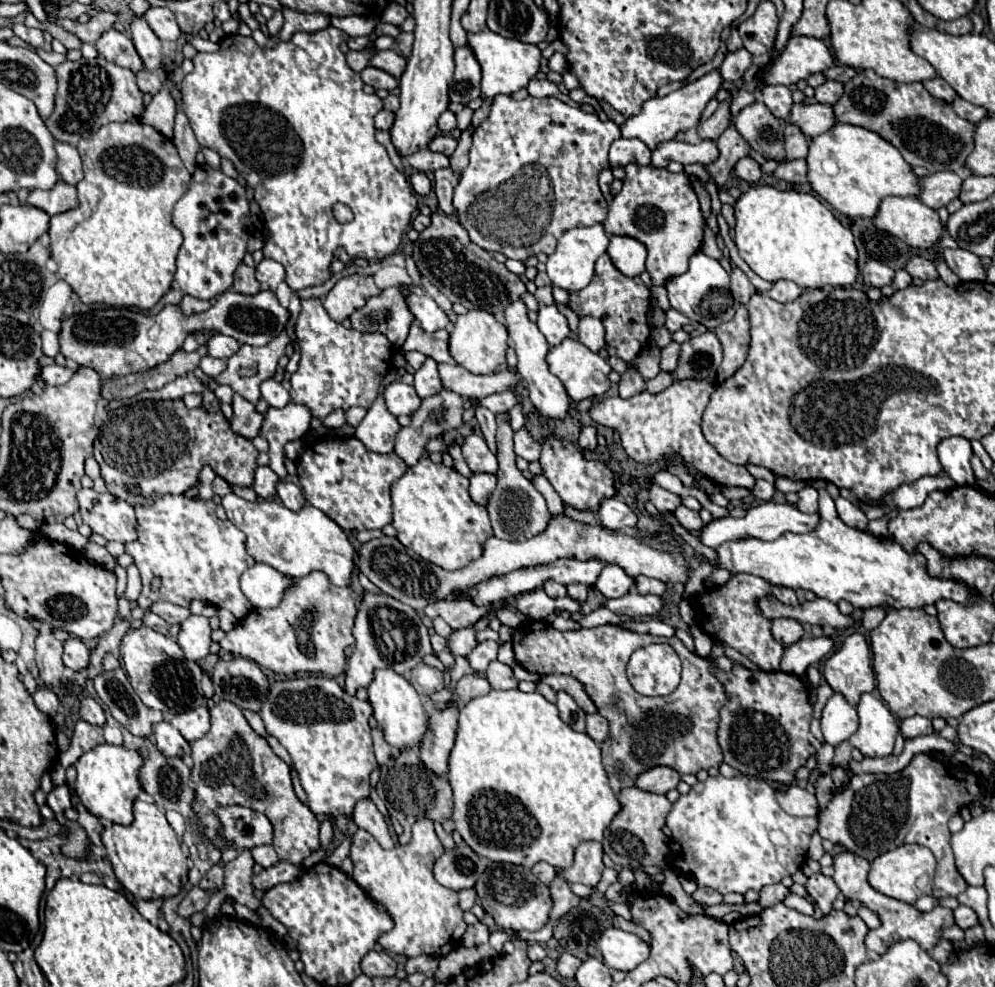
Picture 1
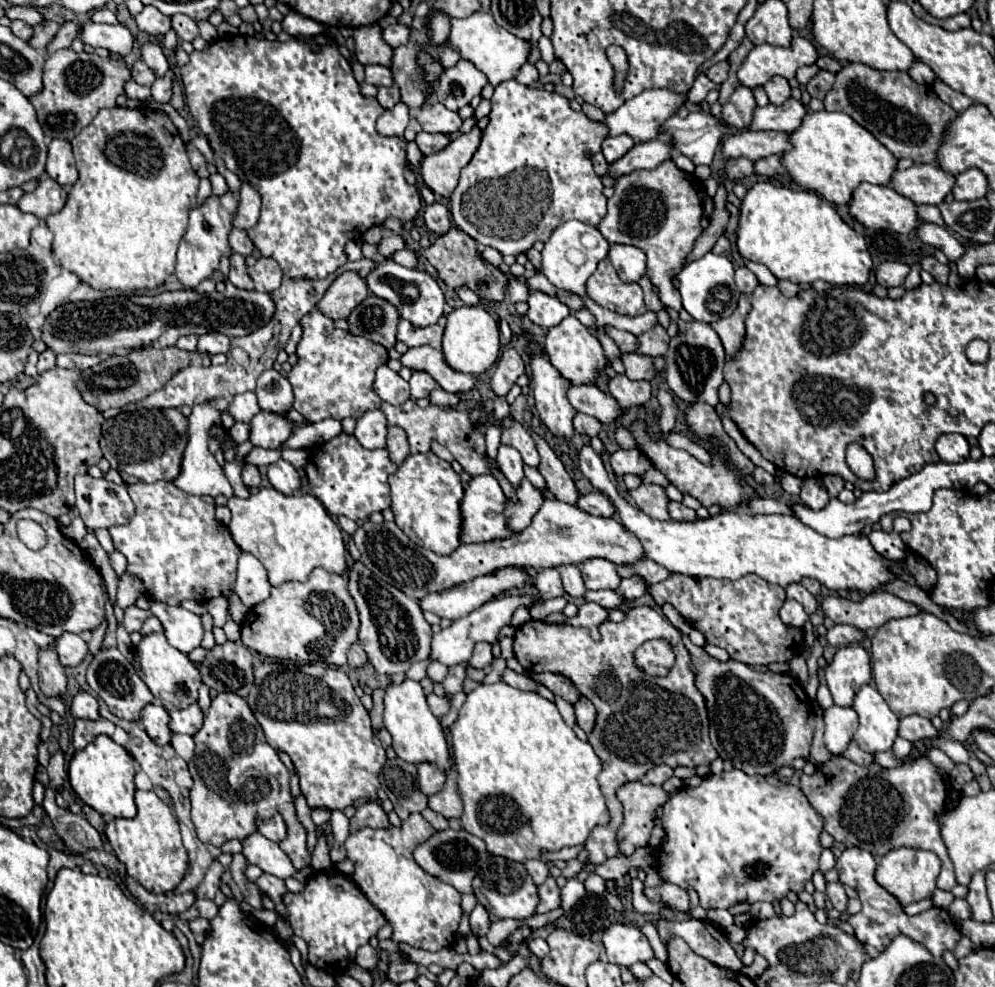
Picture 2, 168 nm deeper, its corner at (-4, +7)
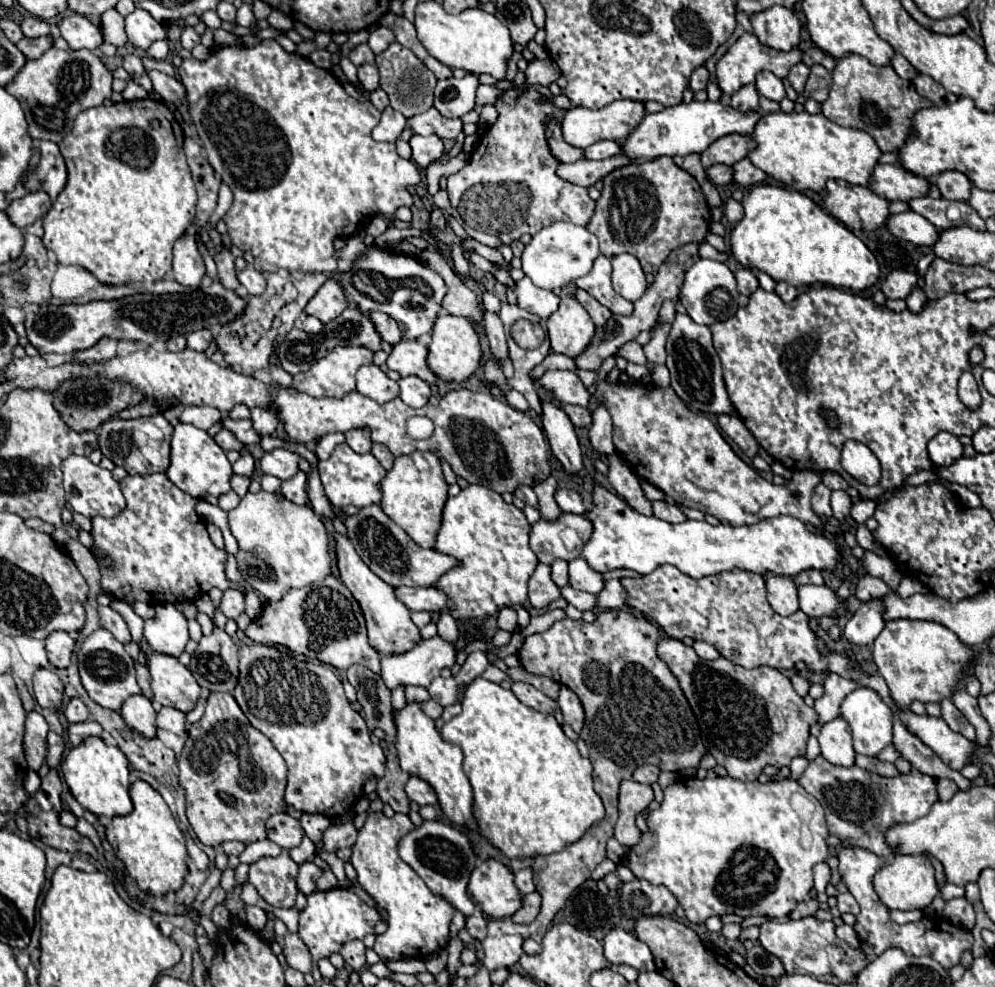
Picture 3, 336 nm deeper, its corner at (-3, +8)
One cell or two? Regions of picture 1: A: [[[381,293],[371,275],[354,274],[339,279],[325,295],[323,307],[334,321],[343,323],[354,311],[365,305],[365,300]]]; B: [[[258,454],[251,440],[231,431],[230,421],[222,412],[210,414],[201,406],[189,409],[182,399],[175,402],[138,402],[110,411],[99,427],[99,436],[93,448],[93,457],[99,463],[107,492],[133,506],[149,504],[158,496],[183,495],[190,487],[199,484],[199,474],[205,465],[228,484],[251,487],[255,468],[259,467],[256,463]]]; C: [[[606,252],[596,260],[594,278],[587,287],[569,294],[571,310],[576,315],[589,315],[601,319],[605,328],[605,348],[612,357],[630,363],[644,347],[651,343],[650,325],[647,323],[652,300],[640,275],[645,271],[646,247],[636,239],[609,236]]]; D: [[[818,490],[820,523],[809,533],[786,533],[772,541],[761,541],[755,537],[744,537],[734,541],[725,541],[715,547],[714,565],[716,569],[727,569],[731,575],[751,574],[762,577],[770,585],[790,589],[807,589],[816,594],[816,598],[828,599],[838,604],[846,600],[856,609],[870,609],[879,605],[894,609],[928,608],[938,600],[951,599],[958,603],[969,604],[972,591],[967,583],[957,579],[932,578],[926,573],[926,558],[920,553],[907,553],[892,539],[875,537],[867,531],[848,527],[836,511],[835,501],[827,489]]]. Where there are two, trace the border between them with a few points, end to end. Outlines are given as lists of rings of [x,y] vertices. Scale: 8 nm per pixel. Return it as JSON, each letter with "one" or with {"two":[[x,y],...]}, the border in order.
{"A":"one","B":"one","C":{"two":[[605,252],[611,262],[624,275],[627,277],[639,276]]},"D":"one"}

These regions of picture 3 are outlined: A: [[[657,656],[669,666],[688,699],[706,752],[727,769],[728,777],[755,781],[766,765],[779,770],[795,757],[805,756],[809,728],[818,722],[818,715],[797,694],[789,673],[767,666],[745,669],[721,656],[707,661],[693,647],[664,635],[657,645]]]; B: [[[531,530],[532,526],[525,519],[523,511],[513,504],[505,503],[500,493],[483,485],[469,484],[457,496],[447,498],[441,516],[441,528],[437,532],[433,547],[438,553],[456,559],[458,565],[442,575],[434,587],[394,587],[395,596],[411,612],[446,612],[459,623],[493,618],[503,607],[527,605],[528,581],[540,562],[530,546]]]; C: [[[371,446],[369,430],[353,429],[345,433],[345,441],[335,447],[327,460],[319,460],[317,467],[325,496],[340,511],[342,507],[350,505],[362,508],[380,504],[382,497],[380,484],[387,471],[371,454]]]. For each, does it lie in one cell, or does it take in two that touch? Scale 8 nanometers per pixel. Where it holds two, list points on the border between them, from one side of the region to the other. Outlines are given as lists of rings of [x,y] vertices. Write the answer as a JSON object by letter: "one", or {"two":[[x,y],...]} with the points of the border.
{"A":"one","B":{"two":[[436,585],[446,596],[446,611]]},"C":{"two":[[344,442],[359,453],[369,452]]}}

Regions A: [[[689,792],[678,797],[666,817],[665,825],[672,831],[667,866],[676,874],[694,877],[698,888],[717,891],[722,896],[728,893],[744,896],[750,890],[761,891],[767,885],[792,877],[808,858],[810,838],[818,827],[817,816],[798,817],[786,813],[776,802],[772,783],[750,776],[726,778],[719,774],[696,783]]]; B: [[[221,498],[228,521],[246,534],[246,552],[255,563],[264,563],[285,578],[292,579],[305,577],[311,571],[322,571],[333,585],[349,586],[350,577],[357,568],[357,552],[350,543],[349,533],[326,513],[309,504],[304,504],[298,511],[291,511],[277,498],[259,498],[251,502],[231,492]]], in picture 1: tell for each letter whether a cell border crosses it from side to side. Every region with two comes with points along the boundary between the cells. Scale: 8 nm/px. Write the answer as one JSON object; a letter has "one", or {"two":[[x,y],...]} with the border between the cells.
{"A":"one","B":"one"}

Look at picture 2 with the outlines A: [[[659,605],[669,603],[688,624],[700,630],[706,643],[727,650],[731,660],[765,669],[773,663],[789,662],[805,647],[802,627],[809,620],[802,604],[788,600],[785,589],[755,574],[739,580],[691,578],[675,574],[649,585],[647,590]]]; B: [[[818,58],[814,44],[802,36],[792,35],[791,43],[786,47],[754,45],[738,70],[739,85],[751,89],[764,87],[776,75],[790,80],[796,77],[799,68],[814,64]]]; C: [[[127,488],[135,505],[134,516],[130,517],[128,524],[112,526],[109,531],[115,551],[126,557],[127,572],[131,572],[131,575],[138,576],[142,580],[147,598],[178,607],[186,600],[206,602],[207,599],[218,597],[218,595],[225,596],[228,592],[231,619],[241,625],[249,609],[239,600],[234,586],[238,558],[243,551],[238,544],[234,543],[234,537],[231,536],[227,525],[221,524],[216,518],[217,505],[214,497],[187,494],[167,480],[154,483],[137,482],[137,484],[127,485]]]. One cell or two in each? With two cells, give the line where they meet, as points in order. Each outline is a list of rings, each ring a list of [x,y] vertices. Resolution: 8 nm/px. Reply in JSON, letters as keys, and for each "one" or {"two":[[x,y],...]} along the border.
{"A":{"two":[[786,598],[778,610],[778,617],[787,625],[801,629]]},"B":"one","C":"one"}

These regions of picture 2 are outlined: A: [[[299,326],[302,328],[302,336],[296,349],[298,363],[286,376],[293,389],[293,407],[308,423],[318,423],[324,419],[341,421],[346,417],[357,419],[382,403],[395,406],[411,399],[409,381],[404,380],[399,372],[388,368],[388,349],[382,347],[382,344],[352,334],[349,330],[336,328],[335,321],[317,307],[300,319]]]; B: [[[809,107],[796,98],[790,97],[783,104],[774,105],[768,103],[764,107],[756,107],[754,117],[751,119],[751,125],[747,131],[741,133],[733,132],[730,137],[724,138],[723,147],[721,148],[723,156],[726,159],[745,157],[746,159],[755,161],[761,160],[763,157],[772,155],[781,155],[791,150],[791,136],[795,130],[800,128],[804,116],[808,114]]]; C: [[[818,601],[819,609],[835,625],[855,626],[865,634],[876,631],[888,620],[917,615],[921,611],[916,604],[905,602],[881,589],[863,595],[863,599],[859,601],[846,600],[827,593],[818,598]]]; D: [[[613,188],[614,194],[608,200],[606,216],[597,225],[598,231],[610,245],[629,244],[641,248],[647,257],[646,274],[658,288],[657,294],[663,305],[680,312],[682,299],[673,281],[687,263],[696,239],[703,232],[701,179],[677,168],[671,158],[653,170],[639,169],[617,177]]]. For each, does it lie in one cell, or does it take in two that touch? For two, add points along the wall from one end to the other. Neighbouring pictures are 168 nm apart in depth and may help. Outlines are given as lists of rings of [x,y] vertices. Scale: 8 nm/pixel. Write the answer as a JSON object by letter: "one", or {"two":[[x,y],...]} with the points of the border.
{"A":{"two":[[385,364],[377,369],[373,380],[373,391],[383,402]]},"B":{"two":[[748,130],[778,130],[791,133]]},"C":"one","D":"one"}

